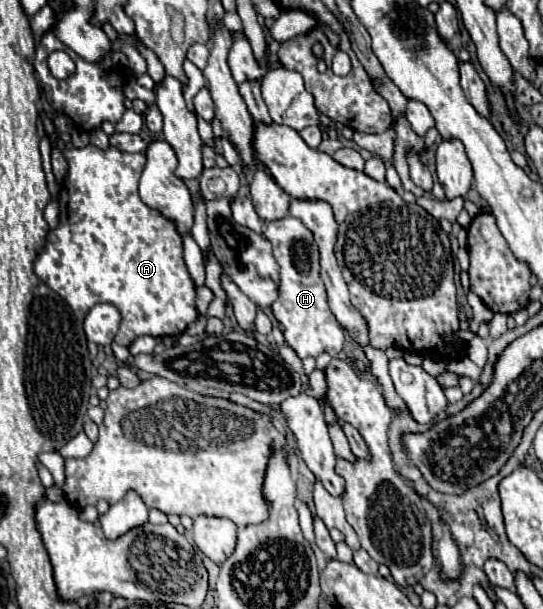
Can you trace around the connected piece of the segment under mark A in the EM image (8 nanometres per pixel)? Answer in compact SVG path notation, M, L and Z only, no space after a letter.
M86 146L86 148L66 148L64 150L64 156L68 160L68 176L66 180L62 182L62 190L60 190L60 222L58 222L58 228L56 230L50 230L48 232L48 242L46 242L46 248L40 252L40 256L36 258L34 262L34 272L36 276L46 282L56 294L60 294L68 304L70 308L74 310L76 318L78 320L84 320L86 312L98 304L98 302L108 302L108 304L114 304L120 314L122 314L122 322L120 322L120 330L116 334L116 342L122 344L122 346L130 346L134 342L134 338L138 336L178 336L186 330L188 324L192 324L196 318L198 318L198 310L196 310L196 288L194 288L194 282L184 266L184 260L182 260L182 236L178 232L178 228L174 226L174 222L170 222L166 216L162 216L158 210L146 206L140 196L138 196L138 178L140 178L140 172L146 164L146 156L144 154L126 154L126 152L120 152L118 148L110 146L108 150L100 150L96 146Z

